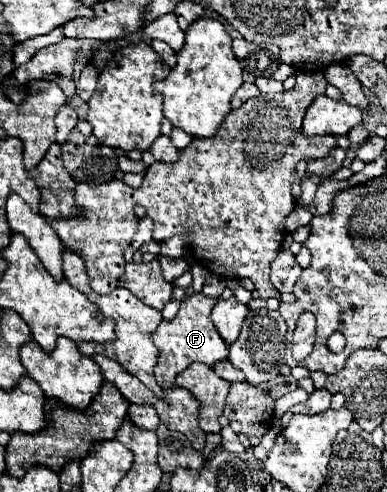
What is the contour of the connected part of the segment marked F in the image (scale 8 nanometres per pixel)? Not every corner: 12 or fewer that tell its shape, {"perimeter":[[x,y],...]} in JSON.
{"perimeter":[[193,293],[151,335],[155,377],[173,385],[191,363],[227,359],[209,319],[213,299]]}

